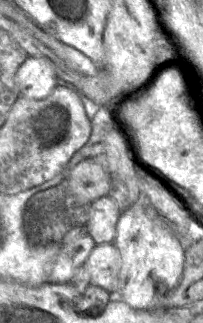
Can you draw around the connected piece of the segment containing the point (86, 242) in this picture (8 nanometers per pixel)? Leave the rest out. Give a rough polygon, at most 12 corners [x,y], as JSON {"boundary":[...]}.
{"boundary":[[90,235],[62,244],[47,283],[69,283],[96,245]]}

